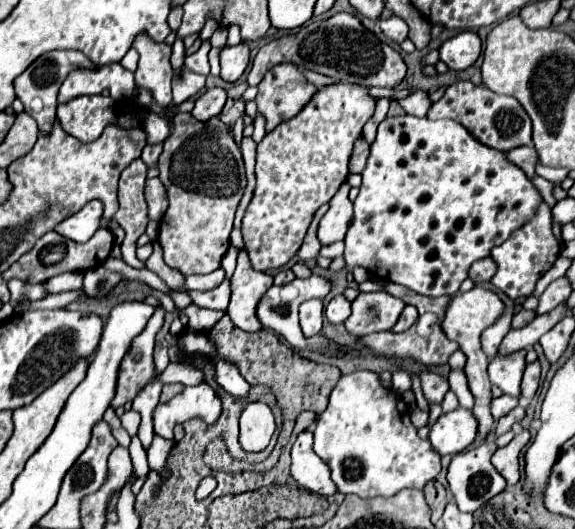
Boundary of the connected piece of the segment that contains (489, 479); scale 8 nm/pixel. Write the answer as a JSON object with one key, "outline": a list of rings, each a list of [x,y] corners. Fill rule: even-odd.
{"outline":[[[486,441],[482,443],[482,447],[474,447],[468,451],[458,453],[450,467],[448,467],[448,483],[450,483],[450,491],[454,493],[454,499],[460,507],[460,511],[468,511],[474,513],[476,509],[480,509],[484,503],[488,503],[488,499],[492,499],[494,495],[498,495],[500,491],[504,491],[506,487],[506,479],[494,469],[494,465],[490,463],[490,457],[496,451],[496,443]]]}

